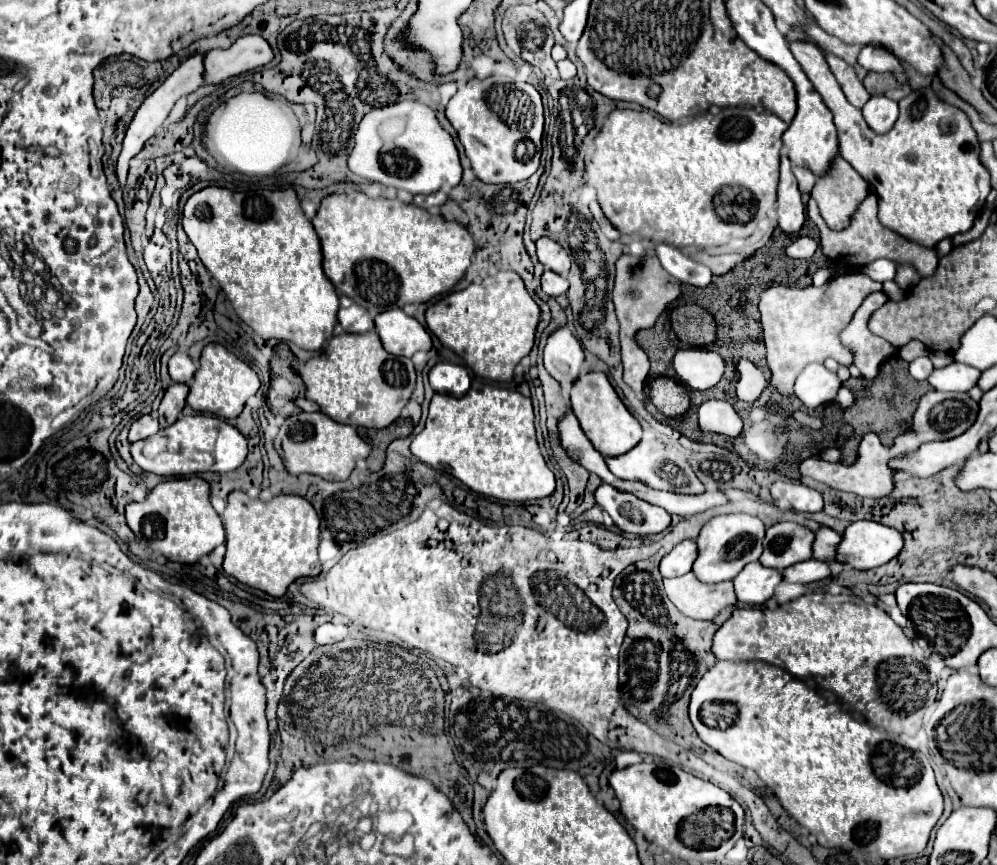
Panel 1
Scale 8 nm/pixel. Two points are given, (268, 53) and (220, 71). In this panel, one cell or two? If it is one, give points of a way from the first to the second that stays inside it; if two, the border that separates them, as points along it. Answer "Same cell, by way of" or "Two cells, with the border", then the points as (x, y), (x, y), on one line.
Same cell, by way of (244, 57)

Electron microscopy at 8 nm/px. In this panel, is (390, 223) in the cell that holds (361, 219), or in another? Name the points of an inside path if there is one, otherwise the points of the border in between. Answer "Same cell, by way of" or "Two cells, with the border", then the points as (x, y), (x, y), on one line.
Same cell, by way of (376, 224)

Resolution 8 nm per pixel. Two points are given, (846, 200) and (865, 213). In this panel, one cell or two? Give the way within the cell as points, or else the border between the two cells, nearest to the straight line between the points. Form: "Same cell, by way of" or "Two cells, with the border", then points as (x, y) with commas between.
Two cells, with the border (811, 199), (817, 202), (820, 214), (824, 217), (827, 225), (830, 228), (841, 230), (849, 225), (855, 209), (868, 196), (869, 191)

